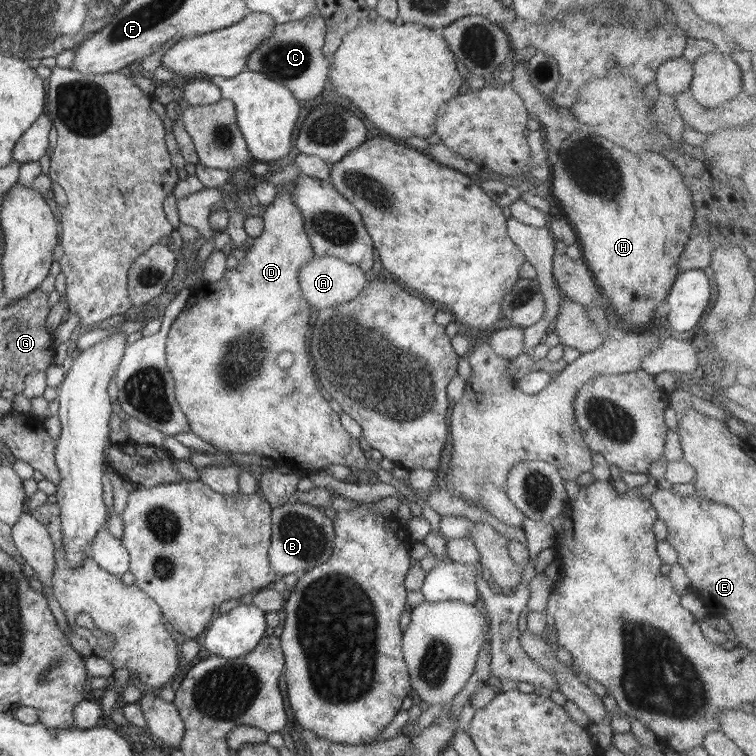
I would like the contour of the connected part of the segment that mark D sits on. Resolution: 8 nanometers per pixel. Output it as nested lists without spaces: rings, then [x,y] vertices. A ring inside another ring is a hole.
[[[282,187],[277,188],[275,198],[266,205],[260,218],[263,230],[247,248],[243,260],[233,269],[225,270],[219,280],[203,282],[191,290],[184,308],[169,327],[165,358],[173,378],[174,398],[187,419],[189,430],[221,452],[261,455],[271,459],[273,464],[305,475],[324,470],[331,464],[361,471],[365,469],[367,455],[341,426],[337,413],[321,398],[317,378],[309,368],[305,332],[310,304],[299,288],[299,267],[307,263],[314,252],[305,234],[301,213],[291,201],[289,191]],[[281,350],[293,354],[293,364],[287,372],[279,370],[275,364],[275,356]],[[285,378],[293,385],[289,395],[277,390],[277,386],[283,388],[281,382]]]

